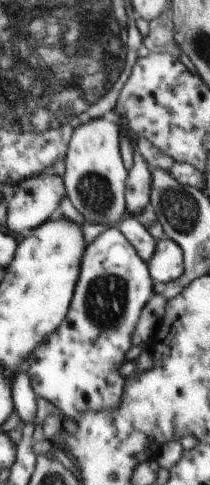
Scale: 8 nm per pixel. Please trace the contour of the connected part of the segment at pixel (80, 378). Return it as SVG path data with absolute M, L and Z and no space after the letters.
M118 227L108 228L89 243L84 249L79 277L62 324L34 350L34 354L28 356L27 374L35 396L48 400L60 409L63 418L72 420L88 410L116 410L120 394L124 392L124 378L118 374L118 368L121 368L124 354L132 344L130 338L140 320L142 308L154 295L154 285L148 265Z

